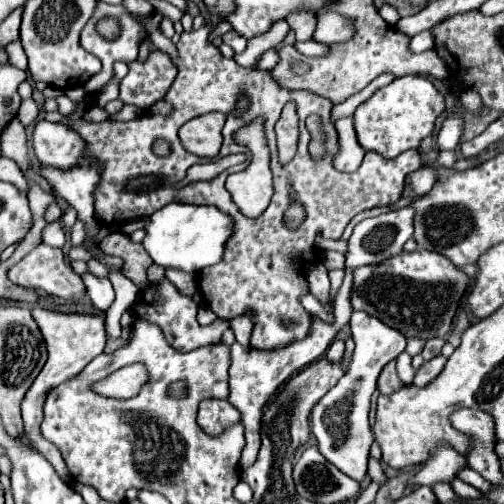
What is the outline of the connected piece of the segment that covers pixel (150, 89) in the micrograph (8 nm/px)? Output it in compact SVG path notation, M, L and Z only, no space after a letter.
M151 52L145 64L131 62L129 74L119 84L119 98L141 110L159 102L177 76L177 68L165 52Z

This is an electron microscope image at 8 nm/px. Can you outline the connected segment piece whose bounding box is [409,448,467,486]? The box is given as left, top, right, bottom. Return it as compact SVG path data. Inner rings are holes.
M453 448L447 450L439 450L429 462L427 466L415 476L411 478L411 486L421 486L421 484L439 484L439 482L451 482L453 478L457 478L459 470L463 470L467 466L467 460L457 454Z

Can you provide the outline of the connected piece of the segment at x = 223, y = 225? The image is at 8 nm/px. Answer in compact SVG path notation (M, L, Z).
M175 202L157 210L145 230L147 236L143 240L143 246L155 264L197 274L201 268L221 262L225 244L229 236L233 236L233 218L215 206L193 206Z

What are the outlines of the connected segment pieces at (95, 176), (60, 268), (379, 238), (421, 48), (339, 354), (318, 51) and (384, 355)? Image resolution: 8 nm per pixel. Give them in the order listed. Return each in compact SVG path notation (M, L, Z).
M101 164L73 170L41 166L41 176L45 176L51 182L53 190L77 210L77 218L87 224L87 238L93 238L99 230L97 220L93 220L93 192L101 180Z
M37 246L35 250L31 250L19 264L15 264L9 270L9 280L23 286L23 288L39 288L45 290L53 296L59 296L67 302L79 302L85 296L85 286L79 274L75 274L69 266L69 262L65 260L63 250L59 248L51 248L51 246Z
M401 208L389 214L381 214L377 218L367 218L359 222L353 230L353 236L349 238L349 250L347 250L347 268L359 268L365 264L379 264L403 250L403 244L413 236L413 208Z
M425 30L425 32L417 34L417 36L413 36L411 42L409 42L409 50L415 52L415 54L425 52L425 50L431 50L431 48L433 48L433 38L431 38L429 34L431 34L431 32Z
M335 340L335 342L329 346L325 358L335 364L335 362L339 362L339 360L343 358L343 352L345 352L345 342L343 342L343 340Z
M309 40L306 42L295 43L295 48L302 54L309 57L317 57L325 55L329 52L329 47L325 44L318 43L314 40Z
M361 310L353 312L349 326L351 326L351 336L355 340L353 362L349 366L349 372L337 382L337 386L331 388L331 392L325 394L313 408L311 426L319 442L319 452L331 464L335 464L343 474L361 482L367 474L369 446L373 444L373 432L367 420L371 394L377 388L377 376L383 370L383 366L395 360L405 350L405 336L389 328L375 316L369 316L367 312Z

